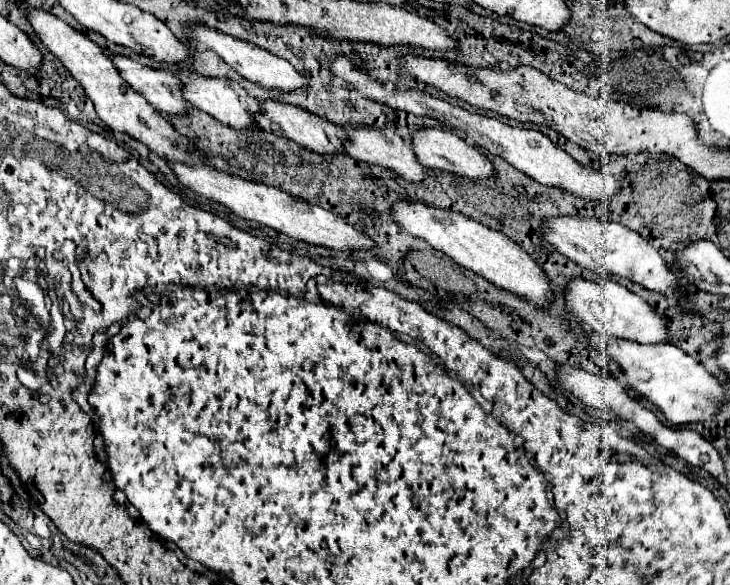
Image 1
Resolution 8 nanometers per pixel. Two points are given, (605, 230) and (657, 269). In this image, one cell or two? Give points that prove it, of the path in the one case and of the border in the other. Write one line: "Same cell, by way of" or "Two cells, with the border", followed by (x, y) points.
Same cell, by way of (649, 263)

